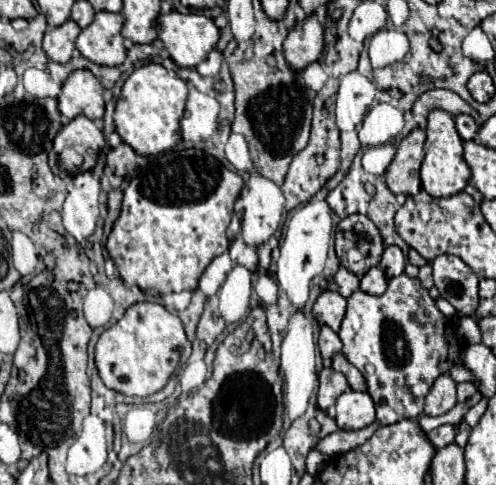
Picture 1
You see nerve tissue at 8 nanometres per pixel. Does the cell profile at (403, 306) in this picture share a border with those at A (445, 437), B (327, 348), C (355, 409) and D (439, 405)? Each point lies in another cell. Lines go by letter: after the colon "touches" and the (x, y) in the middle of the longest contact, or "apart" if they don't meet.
A: touches (442, 425)
B: touches (341, 342)
C: touches (373, 405)
D: touches (429, 391)

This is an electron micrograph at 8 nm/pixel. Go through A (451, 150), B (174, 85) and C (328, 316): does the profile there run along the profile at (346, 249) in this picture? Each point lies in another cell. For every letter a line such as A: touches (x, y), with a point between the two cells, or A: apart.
A: apart
B: apart
C: apart

